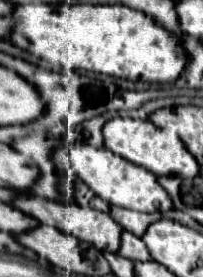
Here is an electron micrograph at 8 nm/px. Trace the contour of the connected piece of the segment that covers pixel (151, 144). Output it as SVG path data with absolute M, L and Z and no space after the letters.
M116 117L104 127L104 141L110 151L122 155L124 159L130 159L132 163L138 163L140 167L146 167L148 171L154 171L154 175L158 177L174 175L174 139L170 135L176 135L180 139L174 127L158 127L150 121L140 121L140 119Z

